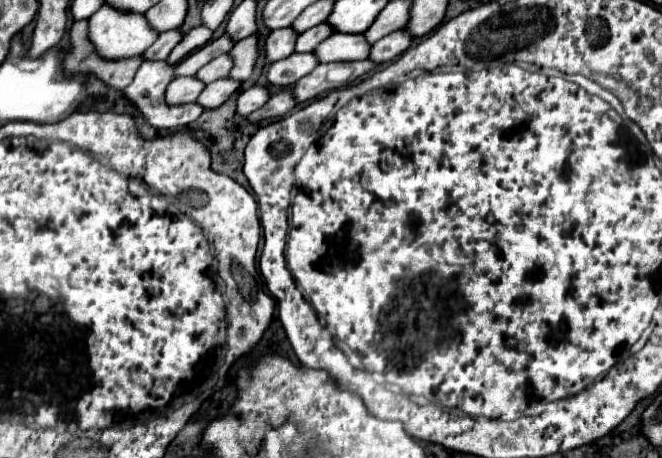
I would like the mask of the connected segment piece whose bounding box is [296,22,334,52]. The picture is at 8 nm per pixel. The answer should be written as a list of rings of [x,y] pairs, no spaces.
[[[326,22],[314,26],[314,28],[306,30],[304,34],[300,34],[300,40],[296,42],[296,52],[312,52],[322,40],[326,40],[332,34],[334,34],[334,30]]]

